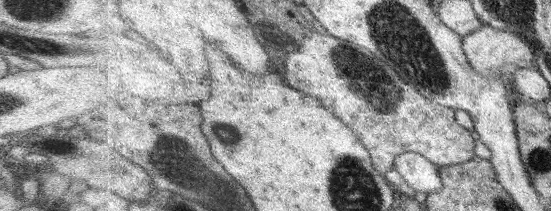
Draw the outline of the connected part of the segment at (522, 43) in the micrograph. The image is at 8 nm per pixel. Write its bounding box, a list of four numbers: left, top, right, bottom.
[463,24,535,77]

